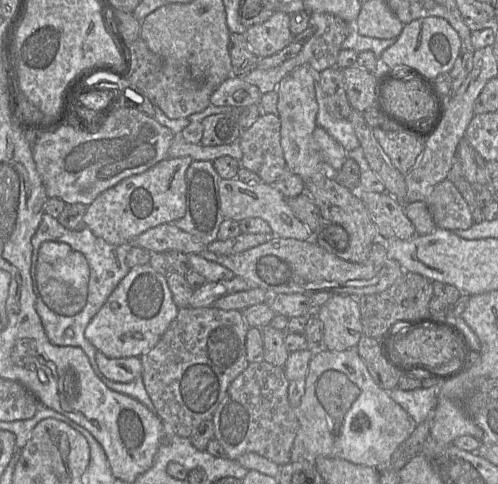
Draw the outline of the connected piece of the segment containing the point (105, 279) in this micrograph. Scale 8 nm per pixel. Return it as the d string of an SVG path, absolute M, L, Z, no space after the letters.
M47 213L43 214L41 223L35 234L32 236L31 244L33 247L31 278L36 296L35 307L50 342L57 346L80 347L87 355L91 367L97 377L109 389L130 396L146 406L151 412L155 413L155 407L147 394L142 377L138 377L128 383L114 382L106 378L96 364L97 349L84 335L89 322L105 304L119 282L129 272L130 268L126 264L126 255L130 245L110 244L101 237L94 235L87 226L79 231L69 230L62 226L57 218L54 218Z

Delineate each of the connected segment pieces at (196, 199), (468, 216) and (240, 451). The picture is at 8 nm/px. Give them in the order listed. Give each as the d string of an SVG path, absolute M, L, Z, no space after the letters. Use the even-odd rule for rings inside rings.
M193 160L186 171L186 213L182 218L170 222L205 245L217 240L220 225L225 219L221 210L219 180L213 161Z
M449 179L435 185L425 200L435 225L448 230L466 230L474 223L472 210Z
M265 360L247 365L229 385L226 395L213 415L214 438L231 460L253 452L279 466L291 461L293 442L299 421L288 400L288 380L283 367Z

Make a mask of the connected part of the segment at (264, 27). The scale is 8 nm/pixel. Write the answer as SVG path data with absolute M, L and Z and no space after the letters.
M276 10L265 22L246 29L245 38L258 58L269 57L293 42L290 15Z

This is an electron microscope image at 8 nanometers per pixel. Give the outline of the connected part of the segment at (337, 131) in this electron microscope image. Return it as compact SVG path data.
M315 75L315 95L318 104L317 126L326 130L347 152L359 147L360 143L351 122L329 114L317 75Z

